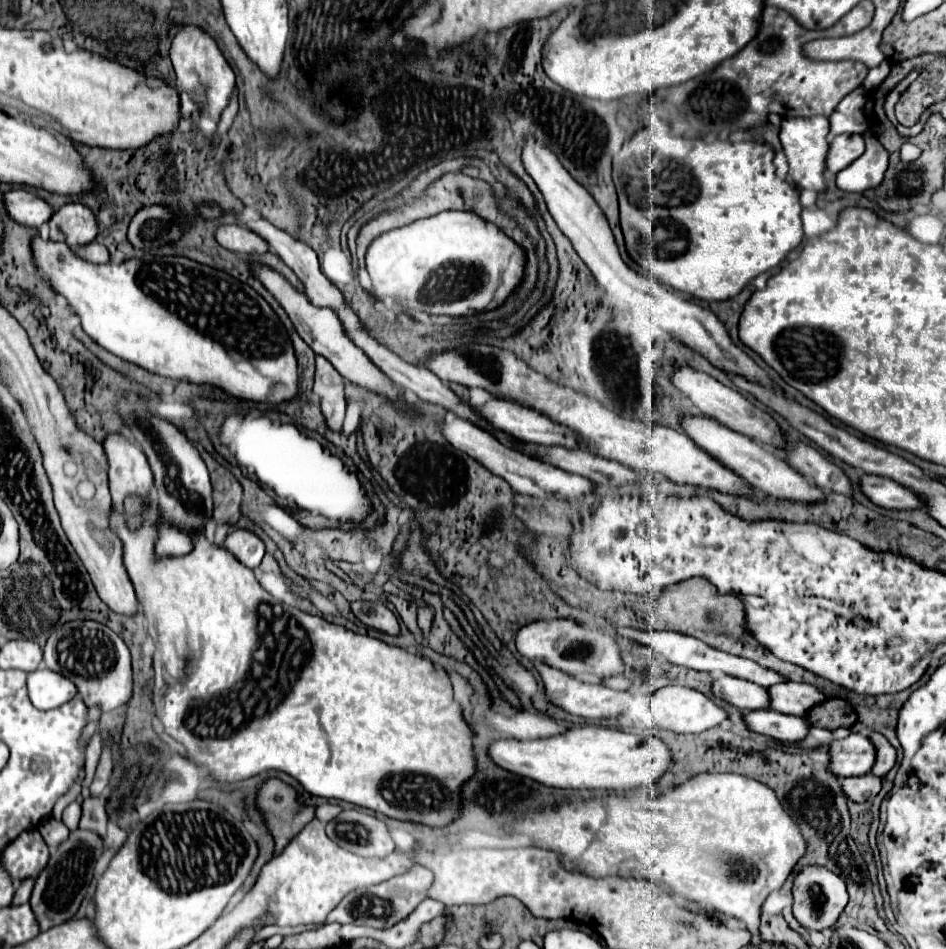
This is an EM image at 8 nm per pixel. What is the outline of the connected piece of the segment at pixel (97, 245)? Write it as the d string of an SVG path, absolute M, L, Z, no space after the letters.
M91 242L87 246L81 246L77 248L77 254L95 264L105 264L109 260L109 250L101 242Z

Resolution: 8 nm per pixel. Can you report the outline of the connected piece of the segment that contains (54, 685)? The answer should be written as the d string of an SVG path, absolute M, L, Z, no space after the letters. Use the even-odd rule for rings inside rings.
M37 668L35 672L29 672L27 690L37 710L59 708L77 694L73 682L67 682L67 678L61 678L61 674L55 674L47 668Z

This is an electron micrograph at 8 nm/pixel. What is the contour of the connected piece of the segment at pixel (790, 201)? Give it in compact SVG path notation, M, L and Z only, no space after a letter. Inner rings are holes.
M651 118L623 150L623 162L613 180L619 194L621 230L633 262L649 270L671 288L705 302L723 302L737 296L753 278L777 268L803 240L799 190L777 178L773 148L753 142L699 142L673 136L671 128Z

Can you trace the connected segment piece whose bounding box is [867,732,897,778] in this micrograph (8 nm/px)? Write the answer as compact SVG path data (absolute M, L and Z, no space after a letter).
M871 732L871 734L867 734L869 736L869 740L873 742L873 746L875 746L875 764L873 764L873 768L871 768L871 774L875 774L875 776L885 776L891 768L893 768L893 764L895 764L895 758L897 758L897 754L895 754L895 748L887 742L887 738L883 736L883 734L877 734L877 732Z

